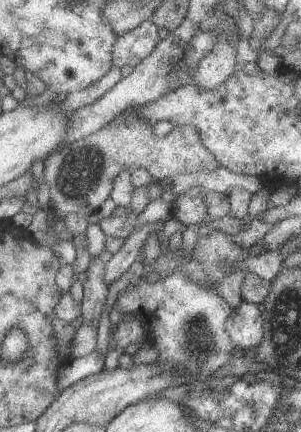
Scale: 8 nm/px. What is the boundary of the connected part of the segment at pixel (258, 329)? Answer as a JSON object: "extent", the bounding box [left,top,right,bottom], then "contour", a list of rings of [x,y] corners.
{"extent":[224,302,262,349],"contour":[[[240,302],[239,307],[232,308],[224,327],[238,349],[254,349],[262,341],[262,313],[252,302]]]}

